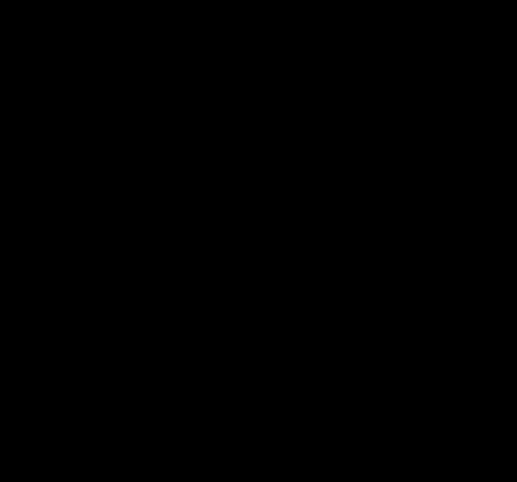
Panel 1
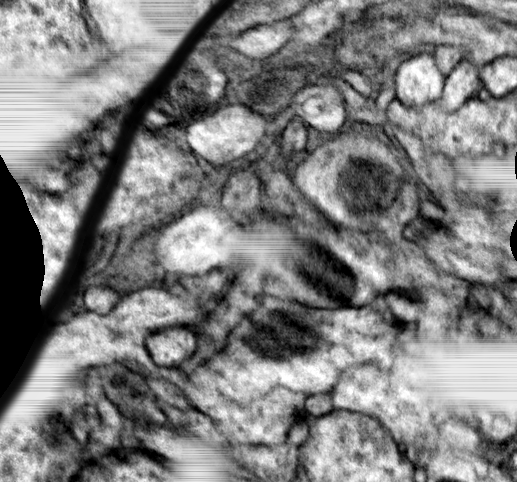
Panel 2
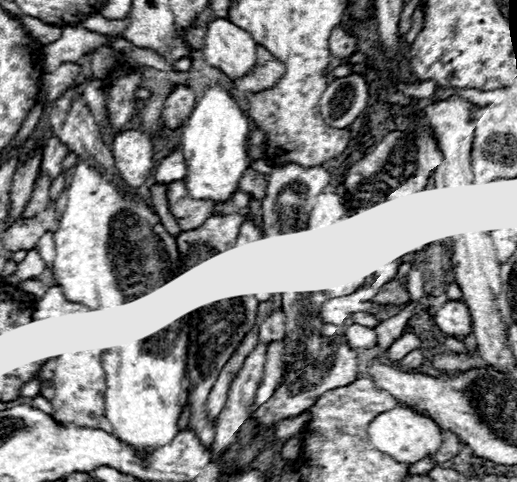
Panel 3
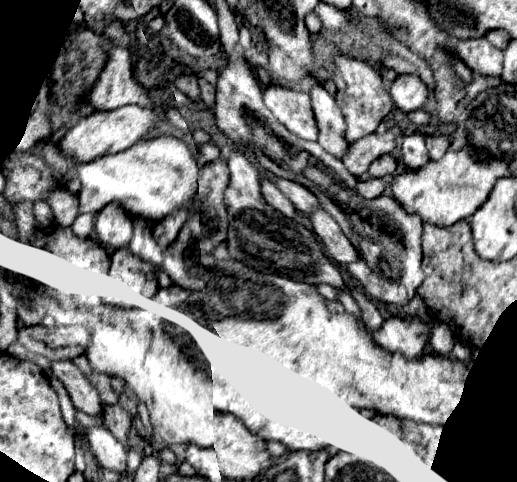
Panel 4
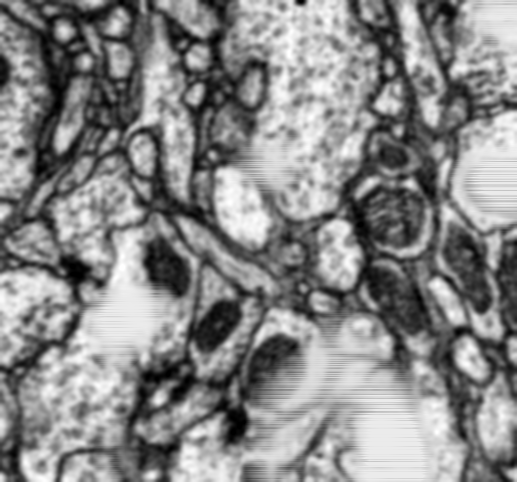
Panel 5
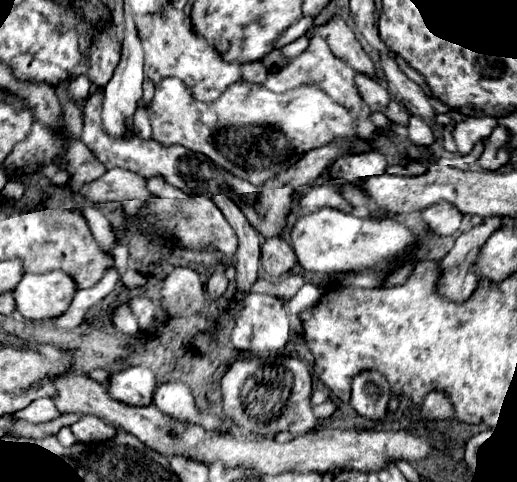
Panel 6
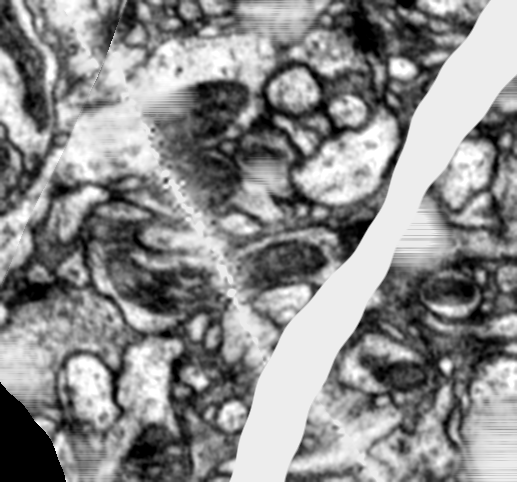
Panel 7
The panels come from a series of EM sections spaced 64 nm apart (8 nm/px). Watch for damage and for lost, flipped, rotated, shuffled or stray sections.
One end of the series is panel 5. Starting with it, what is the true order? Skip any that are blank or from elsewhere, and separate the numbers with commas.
5, 2, 6, 3, 7, 4

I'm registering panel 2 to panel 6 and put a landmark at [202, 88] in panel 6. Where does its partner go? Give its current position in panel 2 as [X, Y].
[355, 377]

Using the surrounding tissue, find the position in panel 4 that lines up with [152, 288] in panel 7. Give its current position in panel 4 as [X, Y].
[387, 235]

